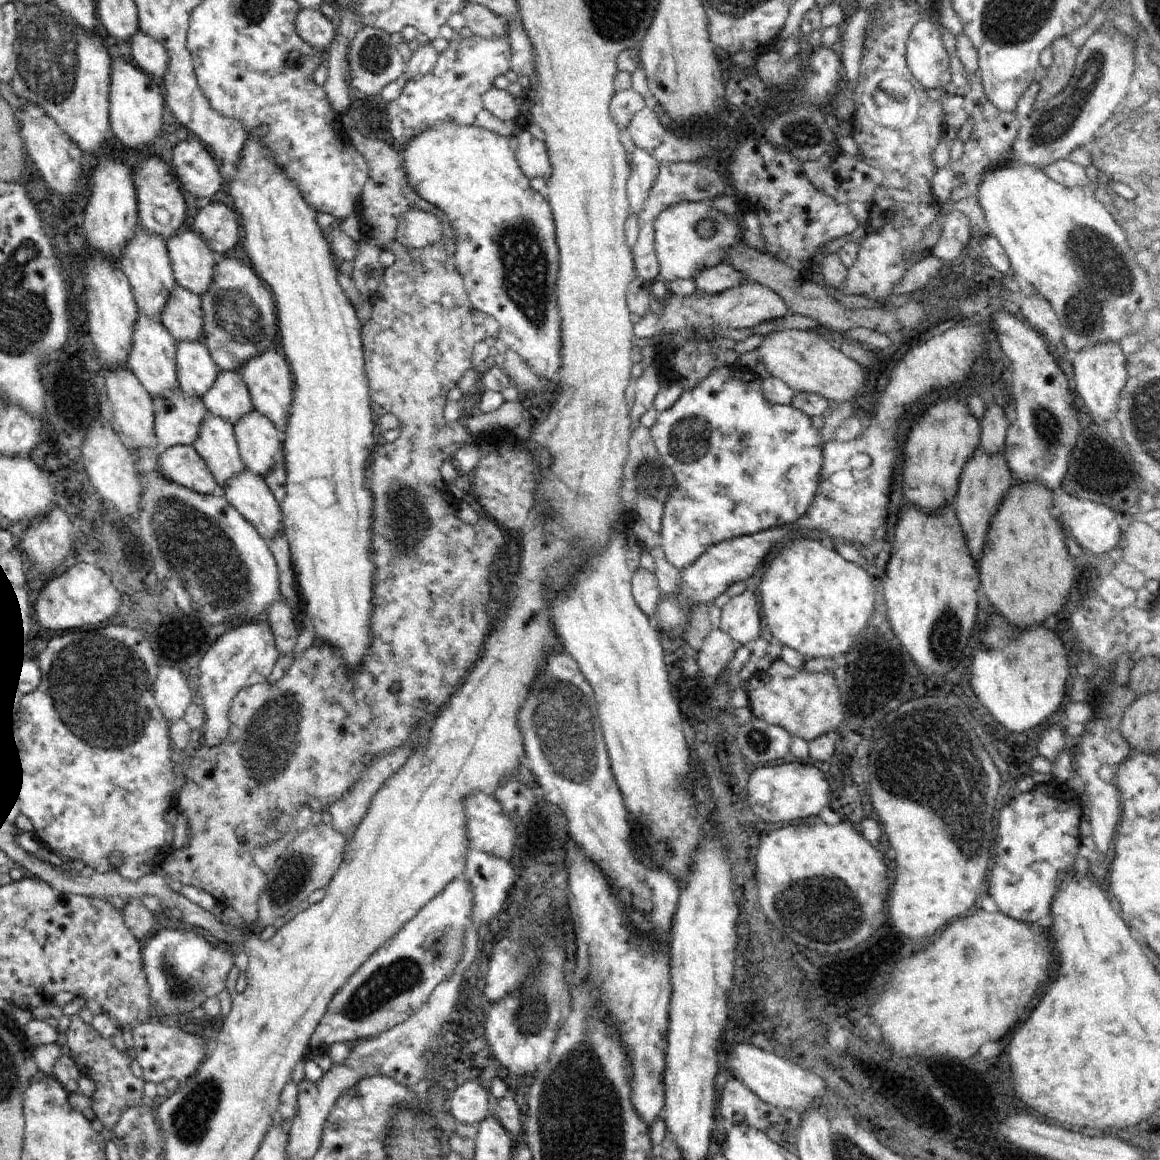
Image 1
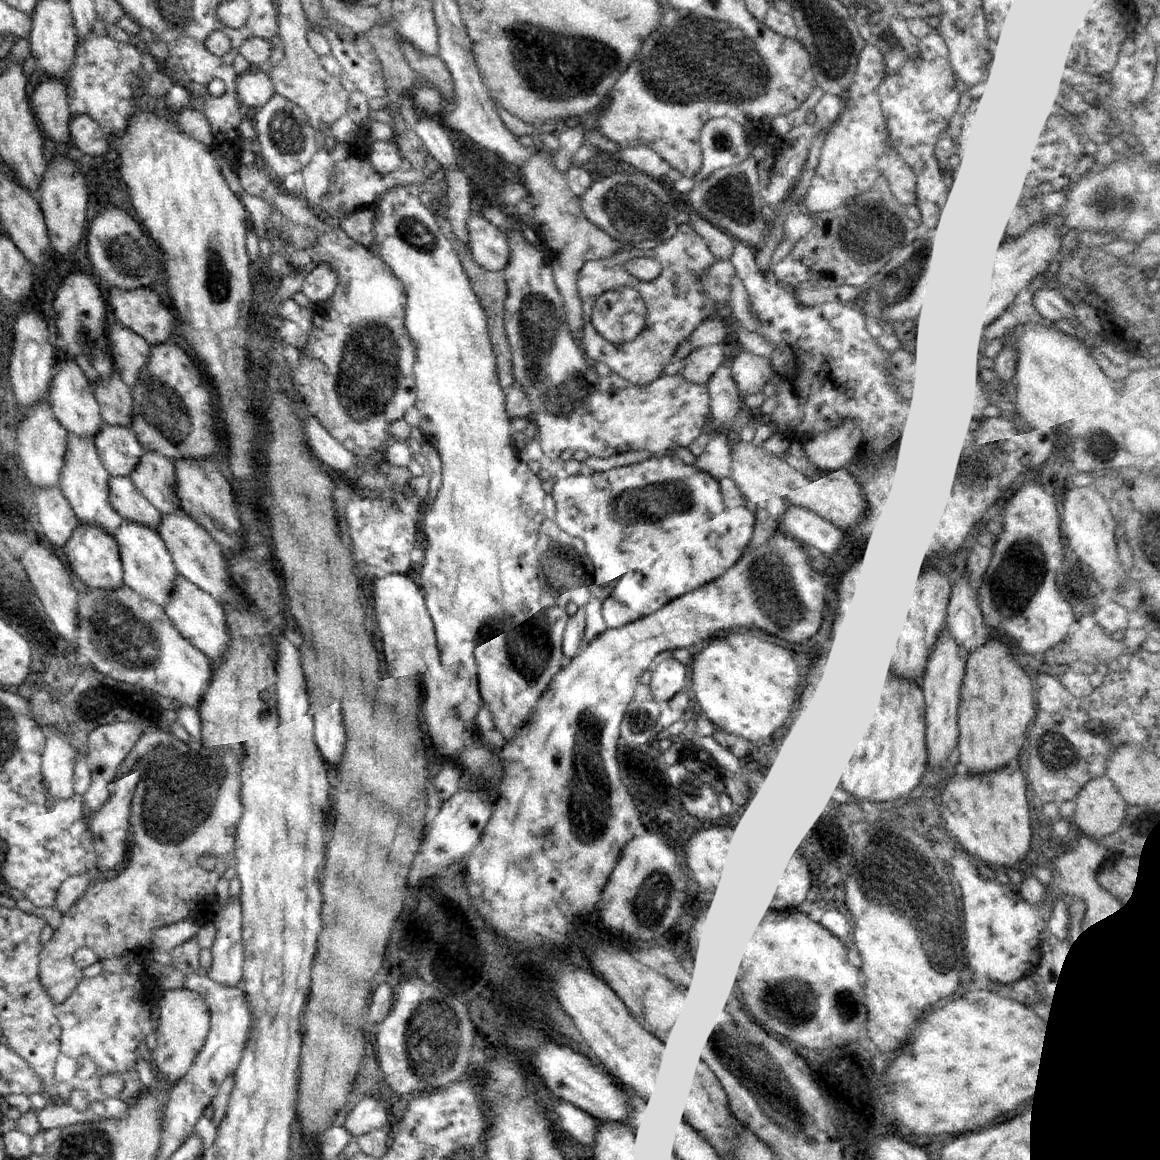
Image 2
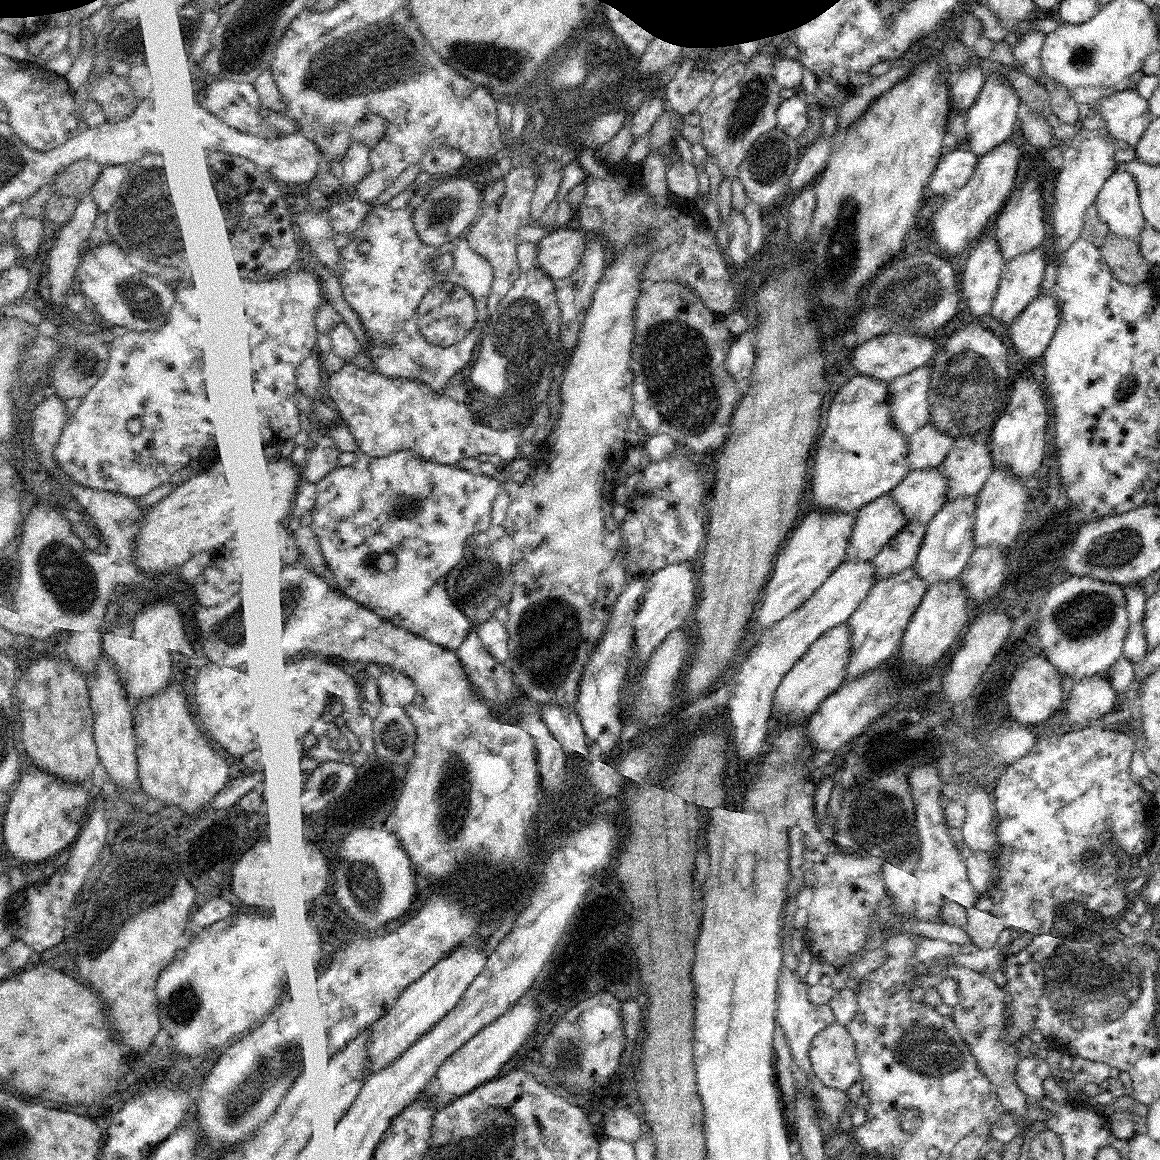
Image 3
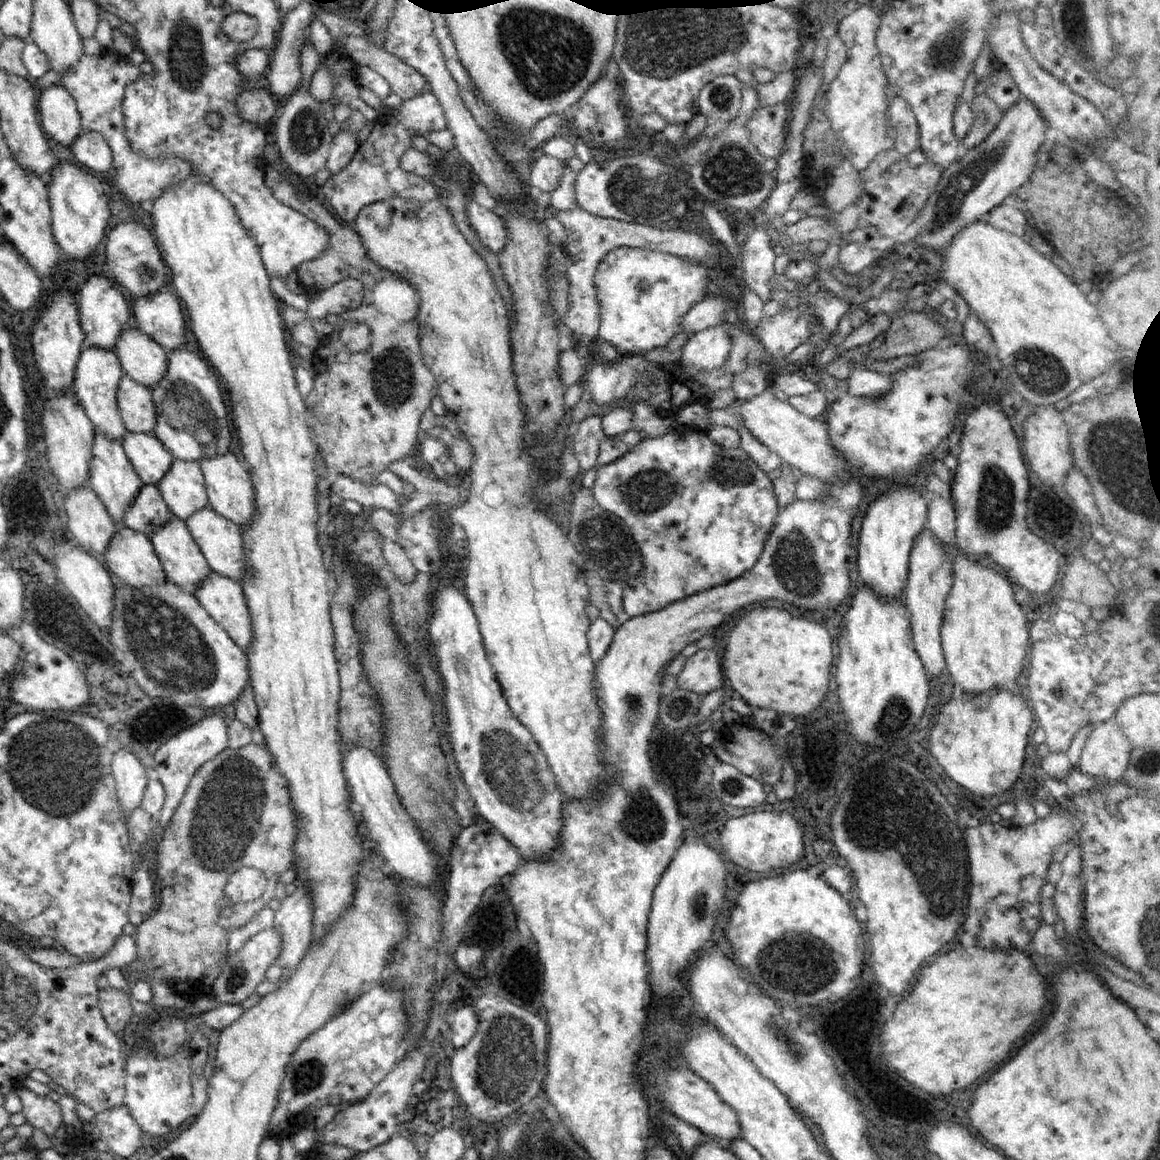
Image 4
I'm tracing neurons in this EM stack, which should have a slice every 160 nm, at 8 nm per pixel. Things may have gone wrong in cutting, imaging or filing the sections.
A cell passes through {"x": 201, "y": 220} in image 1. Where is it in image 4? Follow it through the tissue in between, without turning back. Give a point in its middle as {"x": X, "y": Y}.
{"x": 159, "y": 316}

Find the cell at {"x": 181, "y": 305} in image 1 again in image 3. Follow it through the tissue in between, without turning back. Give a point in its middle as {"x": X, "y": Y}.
{"x": 926, "y": 448}

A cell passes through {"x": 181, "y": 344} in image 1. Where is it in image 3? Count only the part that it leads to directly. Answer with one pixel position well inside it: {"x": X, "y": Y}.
{"x": 920, "y": 496}

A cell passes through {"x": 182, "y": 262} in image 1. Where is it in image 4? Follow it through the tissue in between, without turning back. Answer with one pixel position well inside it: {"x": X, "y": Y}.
{"x": 141, "y": 358}

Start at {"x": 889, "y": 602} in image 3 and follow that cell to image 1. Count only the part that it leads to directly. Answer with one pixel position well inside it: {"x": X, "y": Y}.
{"x": 216, "y": 443}

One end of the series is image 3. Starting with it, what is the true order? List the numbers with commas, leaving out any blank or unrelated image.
3, 2, 4, 1

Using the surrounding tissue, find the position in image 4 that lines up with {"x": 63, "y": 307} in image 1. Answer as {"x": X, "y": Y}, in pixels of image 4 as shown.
{"x": 4, "y": 388}

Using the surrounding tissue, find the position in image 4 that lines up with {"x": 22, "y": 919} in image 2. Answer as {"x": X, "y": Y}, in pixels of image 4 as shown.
{"x": 76, "y": 971}

